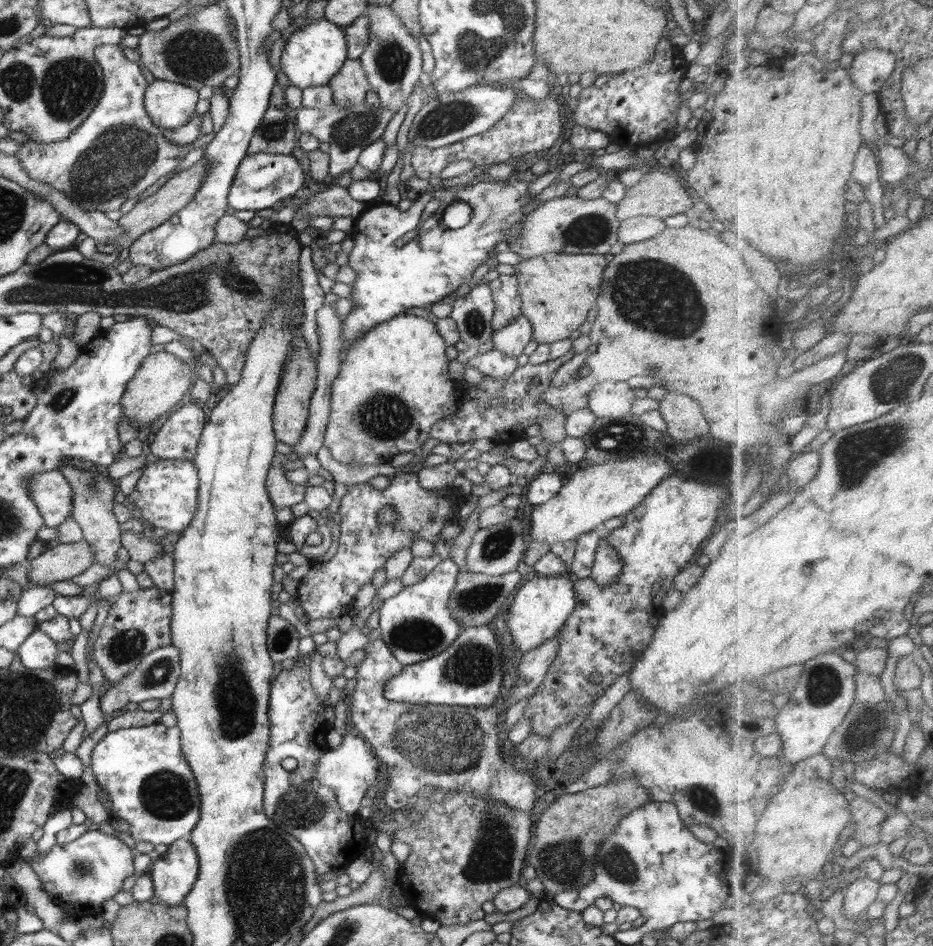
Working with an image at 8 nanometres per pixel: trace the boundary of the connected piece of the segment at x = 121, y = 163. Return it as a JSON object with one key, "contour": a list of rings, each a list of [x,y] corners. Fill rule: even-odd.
{"contour":[[[98,45],[94,56],[103,71],[103,92],[97,106],[66,140],[42,144],[29,139],[15,158],[30,178],[60,190],[83,210],[107,213],[118,211],[126,200],[178,168],[195,146],[177,146],[165,138],[165,129],[154,125],[144,107],[149,83],[141,66],[130,61],[120,45]]]}

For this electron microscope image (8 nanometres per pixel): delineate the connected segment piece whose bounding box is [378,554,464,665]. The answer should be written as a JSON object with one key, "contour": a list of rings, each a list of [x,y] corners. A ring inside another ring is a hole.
{"contour":[[[448,554],[435,570],[413,586],[405,586],[380,608],[380,636],[394,658],[403,665],[413,665],[439,655],[456,641],[463,632],[457,618],[449,608],[450,594],[455,590],[461,570]]]}

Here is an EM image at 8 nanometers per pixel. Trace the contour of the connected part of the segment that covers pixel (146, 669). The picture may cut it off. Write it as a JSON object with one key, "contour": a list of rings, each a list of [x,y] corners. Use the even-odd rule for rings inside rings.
{"contour":[[[174,644],[153,651],[142,657],[142,662],[130,673],[124,675],[122,679],[118,679],[116,683],[106,682],[101,691],[100,709],[109,719],[116,713],[124,711],[130,702],[139,704],[146,700],[158,699],[162,701],[164,698],[171,697],[177,686],[180,673],[180,652]]]}

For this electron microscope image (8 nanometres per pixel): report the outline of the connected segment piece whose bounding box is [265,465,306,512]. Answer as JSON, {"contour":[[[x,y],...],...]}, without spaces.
{"contour":[[[270,467],[266,478],[266,490],[270,495],[270,501],[274,505],[274,512],[285,506],[294,506],[305,499],[306,486],[296,486],[286,479],[287,469],[285,467]]]}

